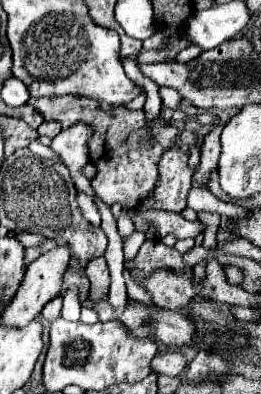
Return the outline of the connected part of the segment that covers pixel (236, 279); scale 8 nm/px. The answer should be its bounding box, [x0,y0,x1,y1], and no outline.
[223,265,243,285]

